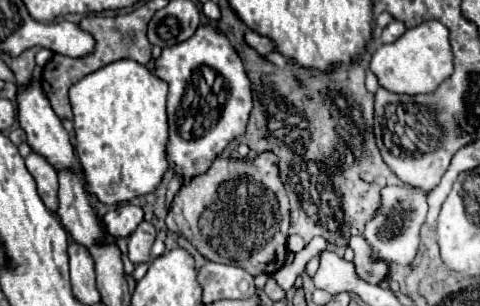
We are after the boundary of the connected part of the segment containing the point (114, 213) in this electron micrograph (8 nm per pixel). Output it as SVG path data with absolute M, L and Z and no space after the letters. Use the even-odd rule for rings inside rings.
M125 204L109 210L101 220L105 224L105 230L113 238L121 238L121 236L129 236L139 226L139 222L143 222L143 210L139 206Z

